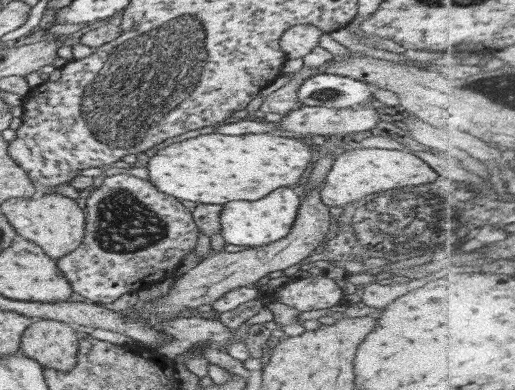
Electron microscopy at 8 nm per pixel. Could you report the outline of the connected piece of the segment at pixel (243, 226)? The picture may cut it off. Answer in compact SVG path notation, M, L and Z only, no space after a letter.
M280 186L280 188L272 190L272 194L260 198L256 202L242 202L242 200L226 202L220 209L220 234L226 244L246 246L246 249L262 247L270 245L271 242L280 241L290 233L300 201L295 188Z

